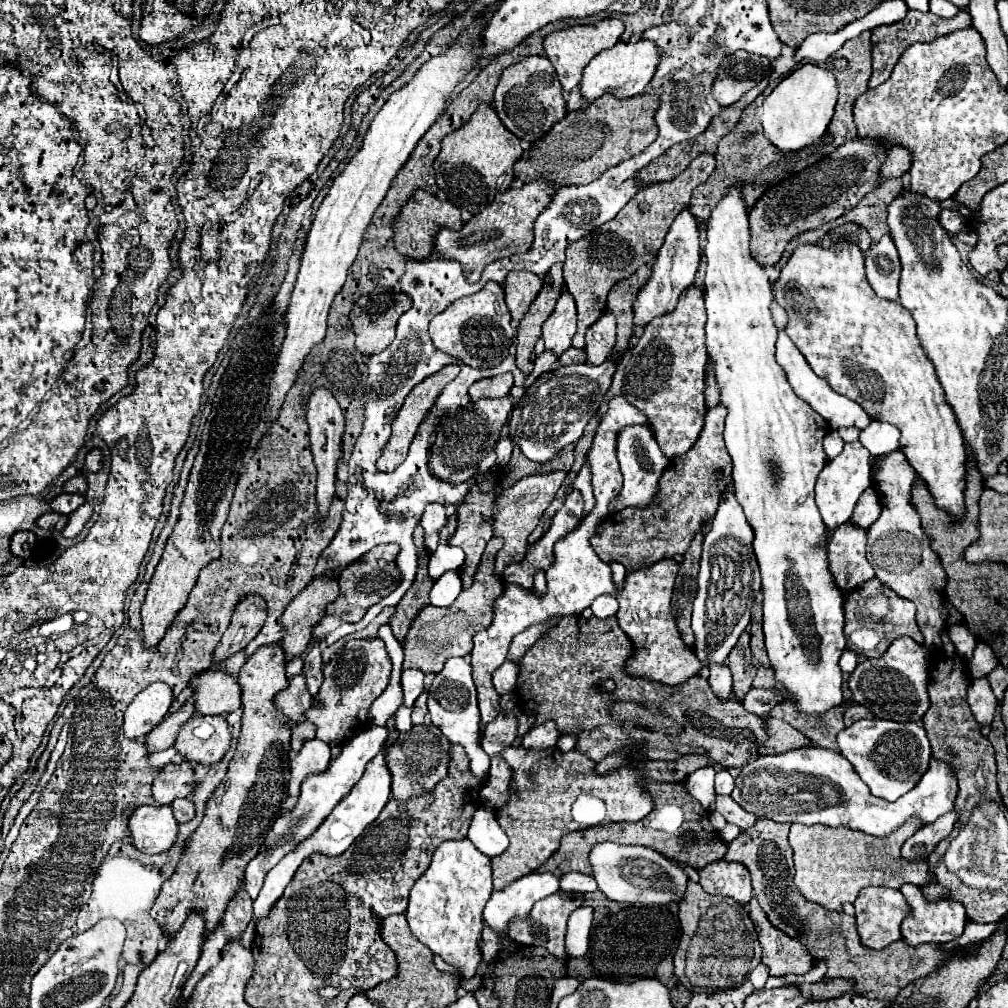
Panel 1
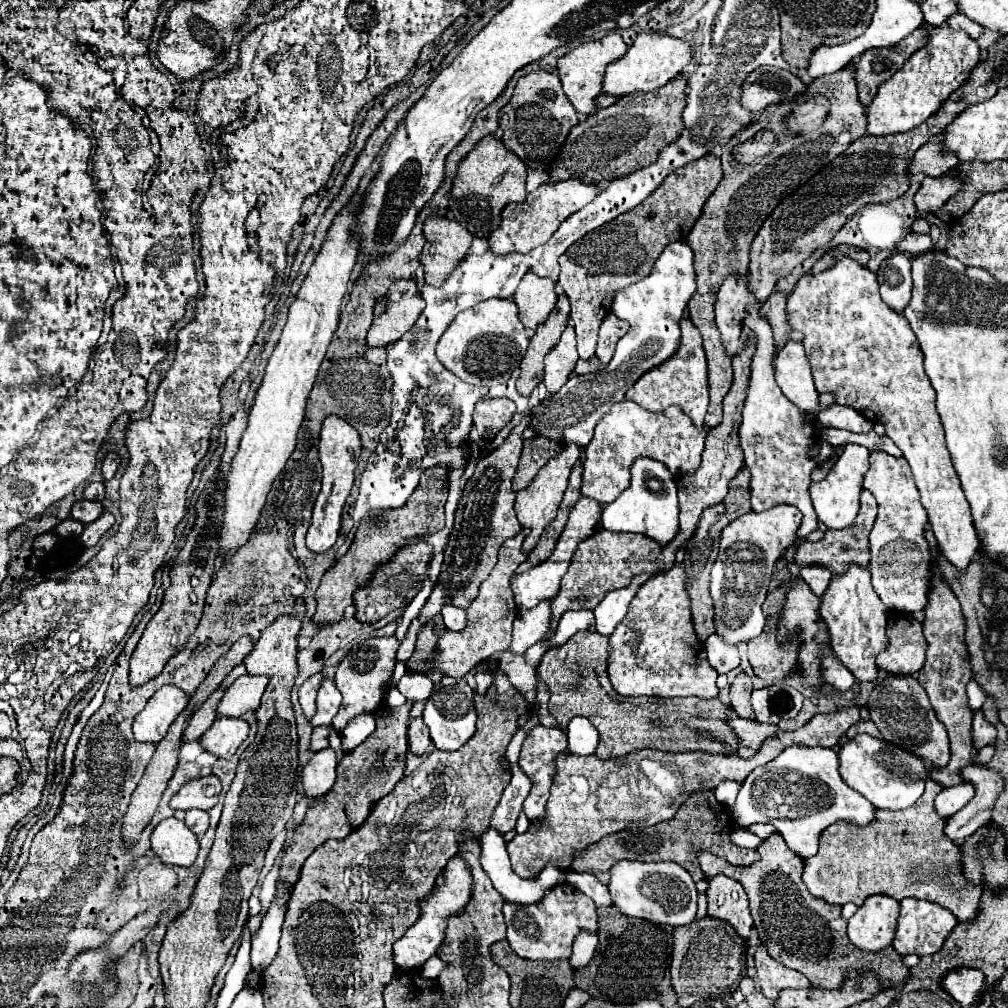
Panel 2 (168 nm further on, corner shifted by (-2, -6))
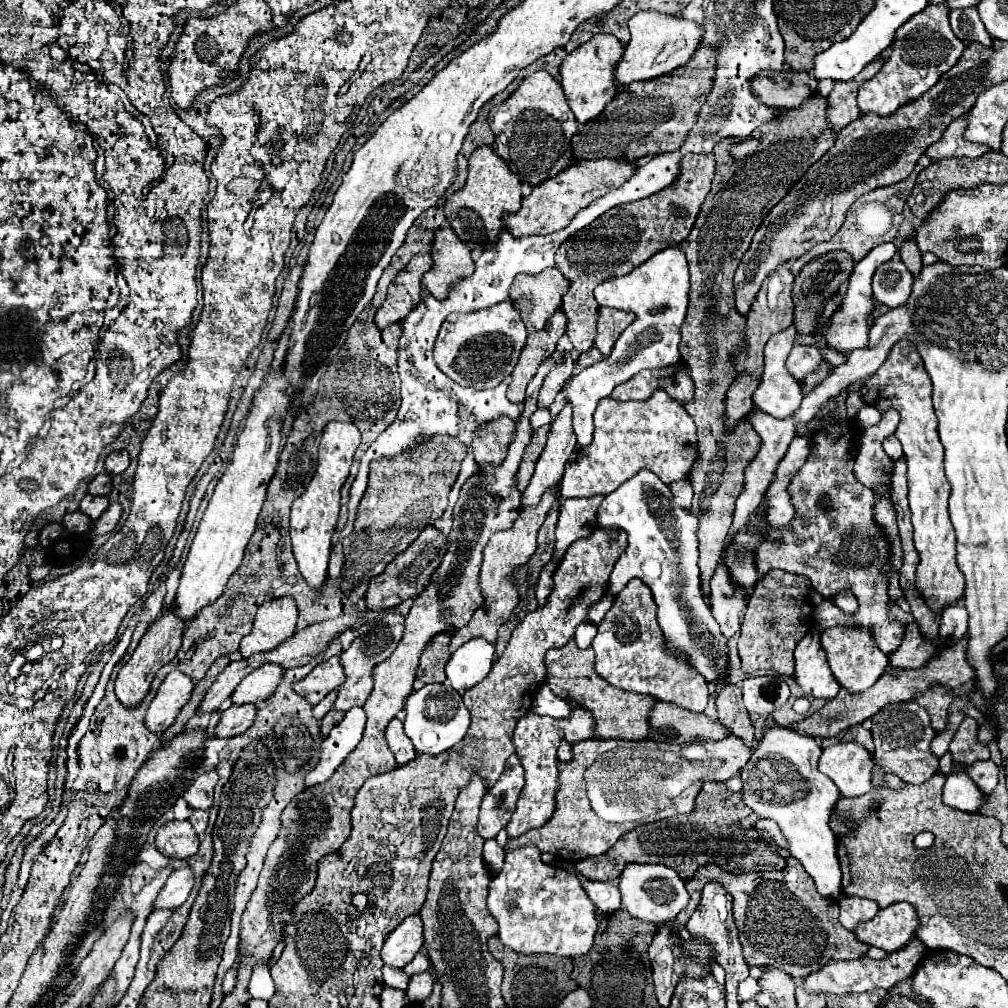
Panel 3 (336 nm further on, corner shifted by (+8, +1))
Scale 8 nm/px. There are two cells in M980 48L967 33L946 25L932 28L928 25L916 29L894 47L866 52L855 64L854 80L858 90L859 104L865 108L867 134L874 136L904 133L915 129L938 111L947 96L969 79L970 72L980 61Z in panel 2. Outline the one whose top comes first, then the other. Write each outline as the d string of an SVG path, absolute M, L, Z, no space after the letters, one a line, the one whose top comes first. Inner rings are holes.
M928 25L922 26L898 45L871 50L859 58L854 65L859 104L864 108L870 106L878 92L878 87L897 73L904 66L904 62L927 43L930 30L933 28Z
M946 25L930 30L928 41L904 66L878 87L870 106L865 108L867 134L874 136L904 133L915 129L938 111L947 96L969 79L970 72L980 61L980 48L967 33Z

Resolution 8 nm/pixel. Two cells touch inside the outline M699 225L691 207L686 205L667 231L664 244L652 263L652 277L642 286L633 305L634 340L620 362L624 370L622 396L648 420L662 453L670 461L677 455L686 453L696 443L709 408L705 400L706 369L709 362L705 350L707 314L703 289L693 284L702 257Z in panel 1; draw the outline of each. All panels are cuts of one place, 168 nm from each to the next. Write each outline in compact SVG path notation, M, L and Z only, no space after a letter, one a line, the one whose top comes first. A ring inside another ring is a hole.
M686 205L674 219L670 230L667 231L664 244L660 247L655 261L652 263L652 277L642 286L633 305L634 337L640 335L642 328L651 323L654 317L672 311L676 307L682 291L694 283L700 267L700 257L702 257L699 225L691 207Z
M689 285L680 294L676 307L654 317L643 327L621 358L624 370L621 394L648 420L662 453L670 461L696 443L708 412L705 400L709 362L705 350L706 321L703 289Z

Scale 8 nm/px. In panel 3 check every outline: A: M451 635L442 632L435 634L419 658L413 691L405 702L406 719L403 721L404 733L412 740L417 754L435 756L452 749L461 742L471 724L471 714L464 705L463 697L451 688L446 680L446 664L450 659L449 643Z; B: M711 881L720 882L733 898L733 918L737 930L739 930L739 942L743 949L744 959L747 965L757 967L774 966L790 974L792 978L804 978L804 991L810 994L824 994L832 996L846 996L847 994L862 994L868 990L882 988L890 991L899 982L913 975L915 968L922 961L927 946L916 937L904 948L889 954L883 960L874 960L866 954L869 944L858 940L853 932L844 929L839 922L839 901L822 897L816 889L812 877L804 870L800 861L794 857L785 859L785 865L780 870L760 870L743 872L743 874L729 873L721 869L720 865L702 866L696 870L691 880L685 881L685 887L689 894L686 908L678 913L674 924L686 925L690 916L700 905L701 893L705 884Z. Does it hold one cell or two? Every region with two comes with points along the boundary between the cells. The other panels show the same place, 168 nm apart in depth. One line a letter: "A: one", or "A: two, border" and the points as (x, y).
A: two, border (443, 682), (426, 683), (413, 691)
B: two, border (865, 955), (857, 958), (831, 959), (820, 969), (811, 972), (804, 978)

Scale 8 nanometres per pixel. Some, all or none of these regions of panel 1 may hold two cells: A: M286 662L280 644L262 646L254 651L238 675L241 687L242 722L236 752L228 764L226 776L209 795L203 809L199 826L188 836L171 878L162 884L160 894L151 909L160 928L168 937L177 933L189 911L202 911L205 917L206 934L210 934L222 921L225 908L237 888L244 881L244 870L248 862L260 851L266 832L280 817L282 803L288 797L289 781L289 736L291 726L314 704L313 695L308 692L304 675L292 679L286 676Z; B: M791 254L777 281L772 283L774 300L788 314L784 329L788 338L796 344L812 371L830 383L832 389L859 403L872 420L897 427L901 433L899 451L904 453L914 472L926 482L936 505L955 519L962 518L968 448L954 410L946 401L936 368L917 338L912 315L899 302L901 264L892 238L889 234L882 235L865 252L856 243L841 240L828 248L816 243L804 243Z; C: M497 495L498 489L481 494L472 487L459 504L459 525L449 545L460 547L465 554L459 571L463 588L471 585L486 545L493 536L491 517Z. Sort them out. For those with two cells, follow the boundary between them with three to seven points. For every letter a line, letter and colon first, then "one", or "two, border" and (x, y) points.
A: two, border (289, 679), (287, 684), (275, 693), (272, 707), (291, 725)
B: two, border (865, 252), (863, 259), (864, 271), (873, 292), (884, 299), (898, 300)
C: one

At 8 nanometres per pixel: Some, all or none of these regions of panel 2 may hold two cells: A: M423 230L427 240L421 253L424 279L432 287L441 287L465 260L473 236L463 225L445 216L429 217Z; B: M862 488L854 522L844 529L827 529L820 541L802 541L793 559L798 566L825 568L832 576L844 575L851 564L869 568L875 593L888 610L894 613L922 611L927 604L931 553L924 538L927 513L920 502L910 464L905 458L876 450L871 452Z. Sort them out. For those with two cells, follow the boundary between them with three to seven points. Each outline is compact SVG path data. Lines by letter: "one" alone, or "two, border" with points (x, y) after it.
A: one
B: two, border (863, 489), (865, 488), (871, 494), (877, 507), (868, 535), (869, 567)

